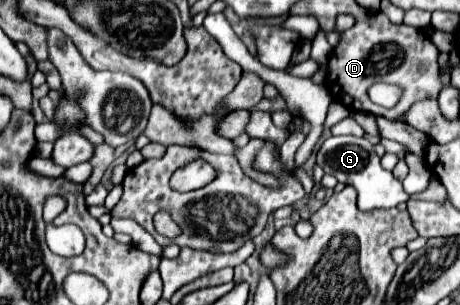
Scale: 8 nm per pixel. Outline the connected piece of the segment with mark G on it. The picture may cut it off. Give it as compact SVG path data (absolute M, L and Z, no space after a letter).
M355 136L327 138L317 152L317 164L325 170L325 174L331 174L339 182L357 188L359 210L375 210L375 208L387 210L409 200L409 194L403 190L403 184L381 166L381 158L375 154L375 146L367 138L355 138Z

